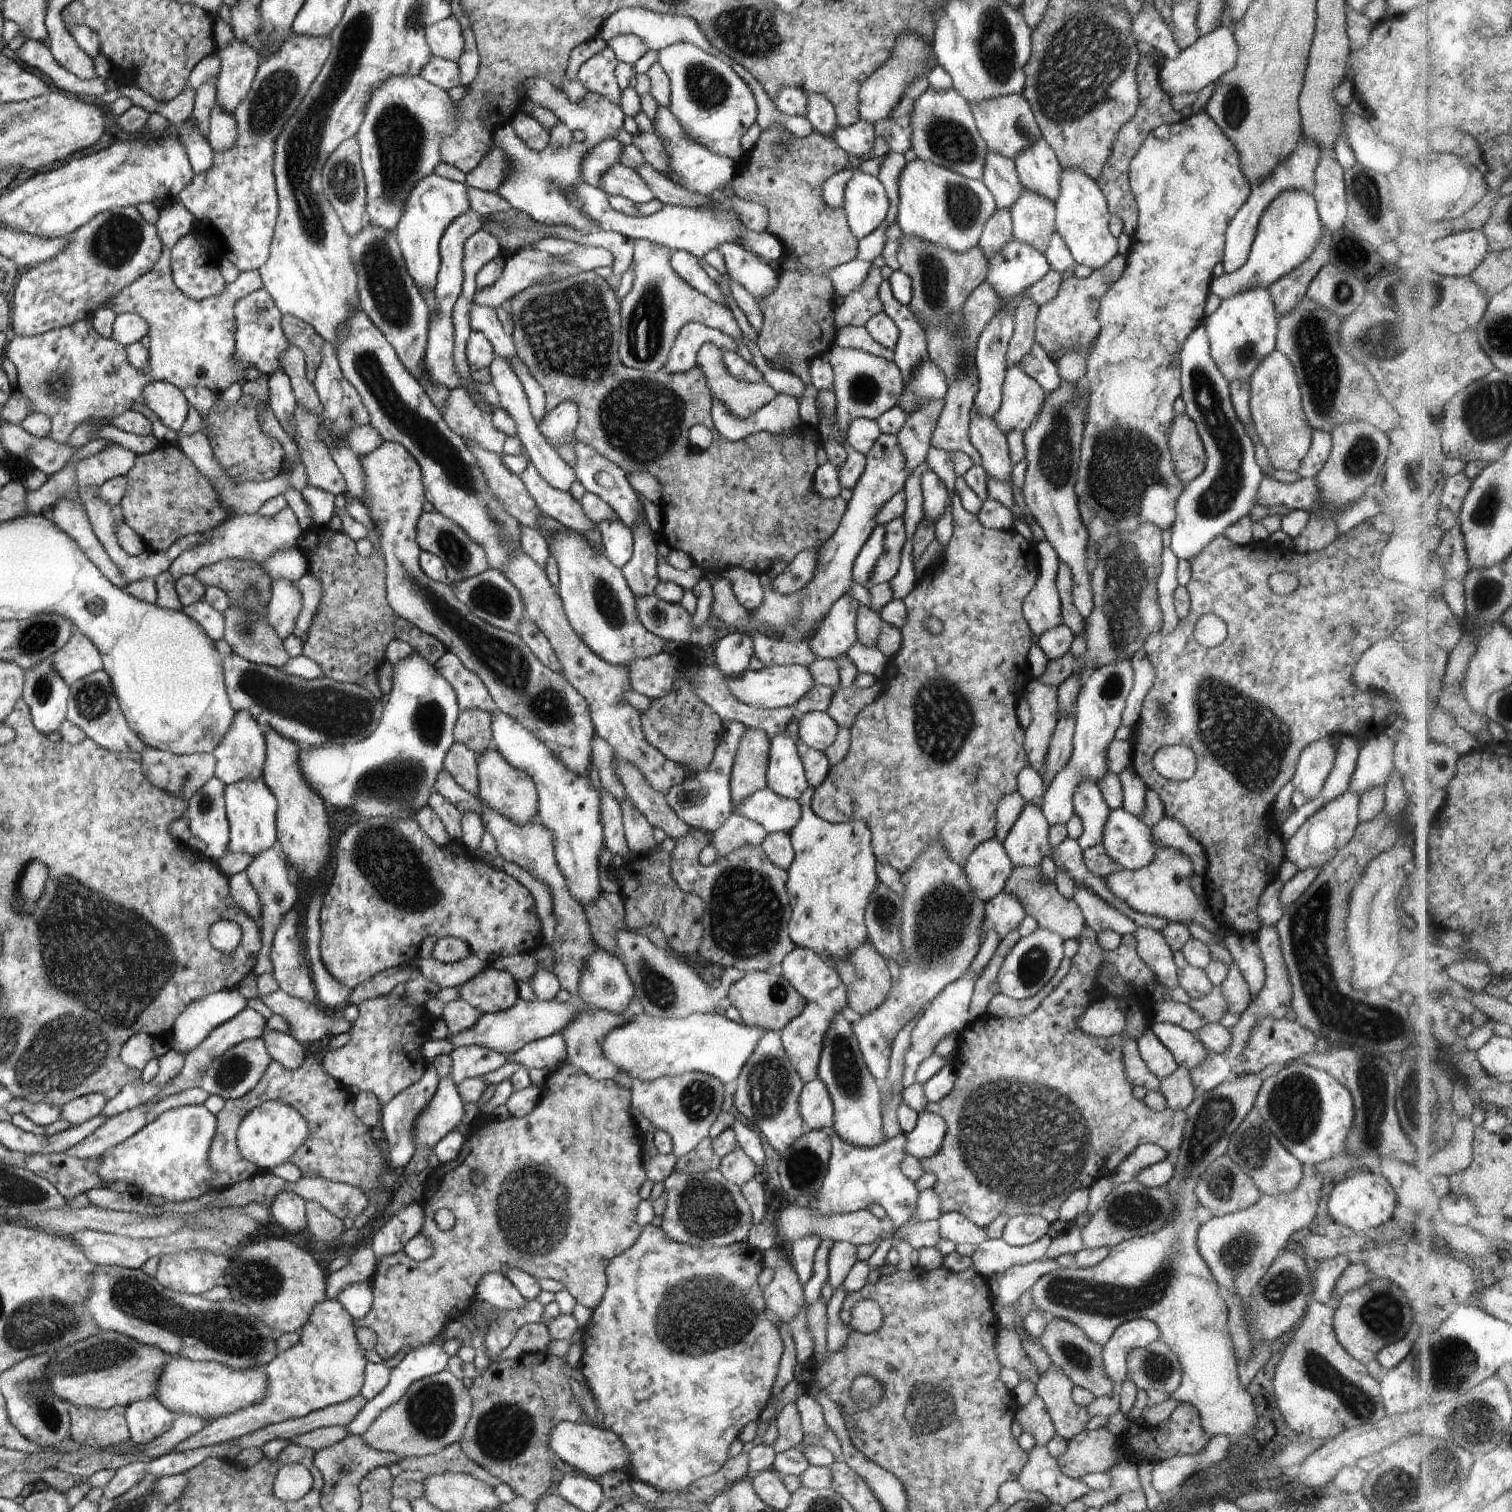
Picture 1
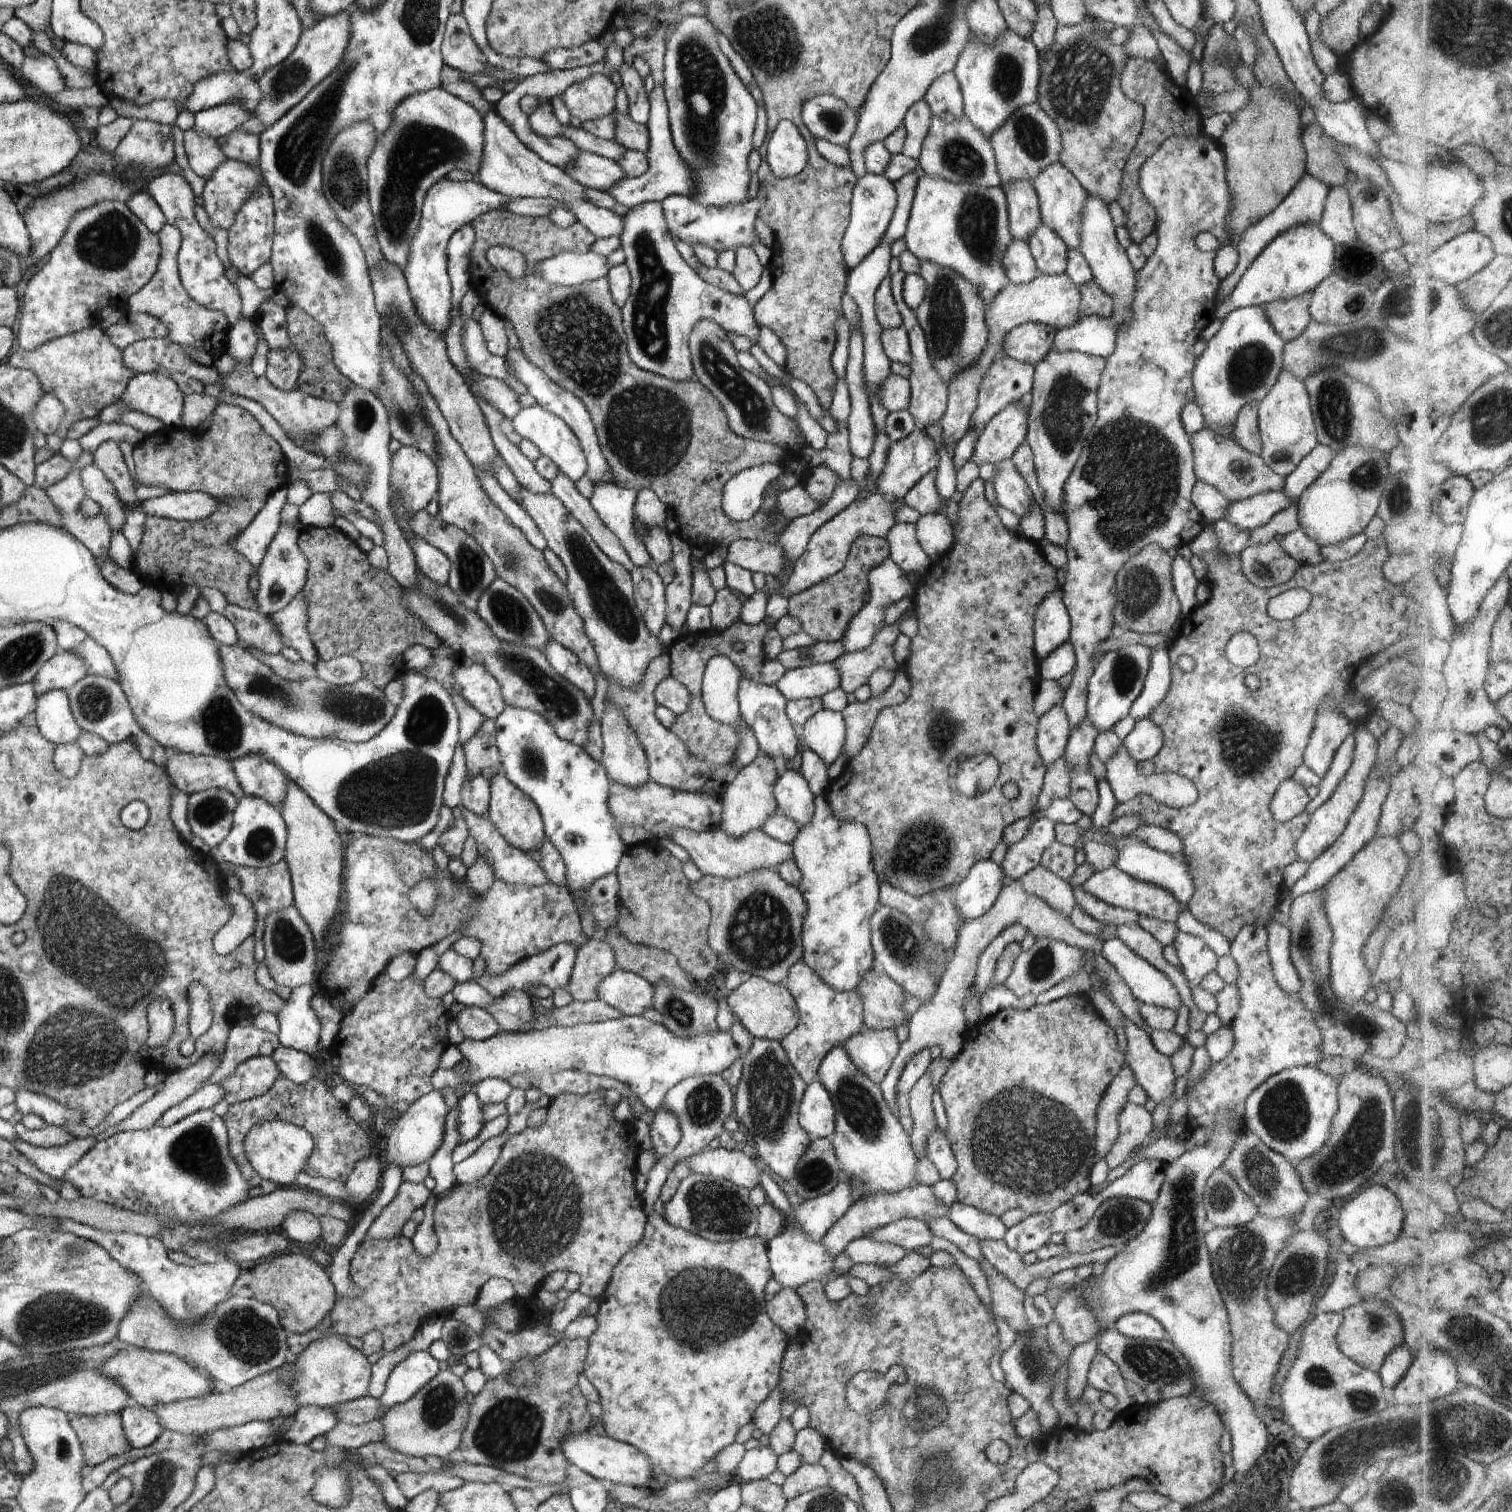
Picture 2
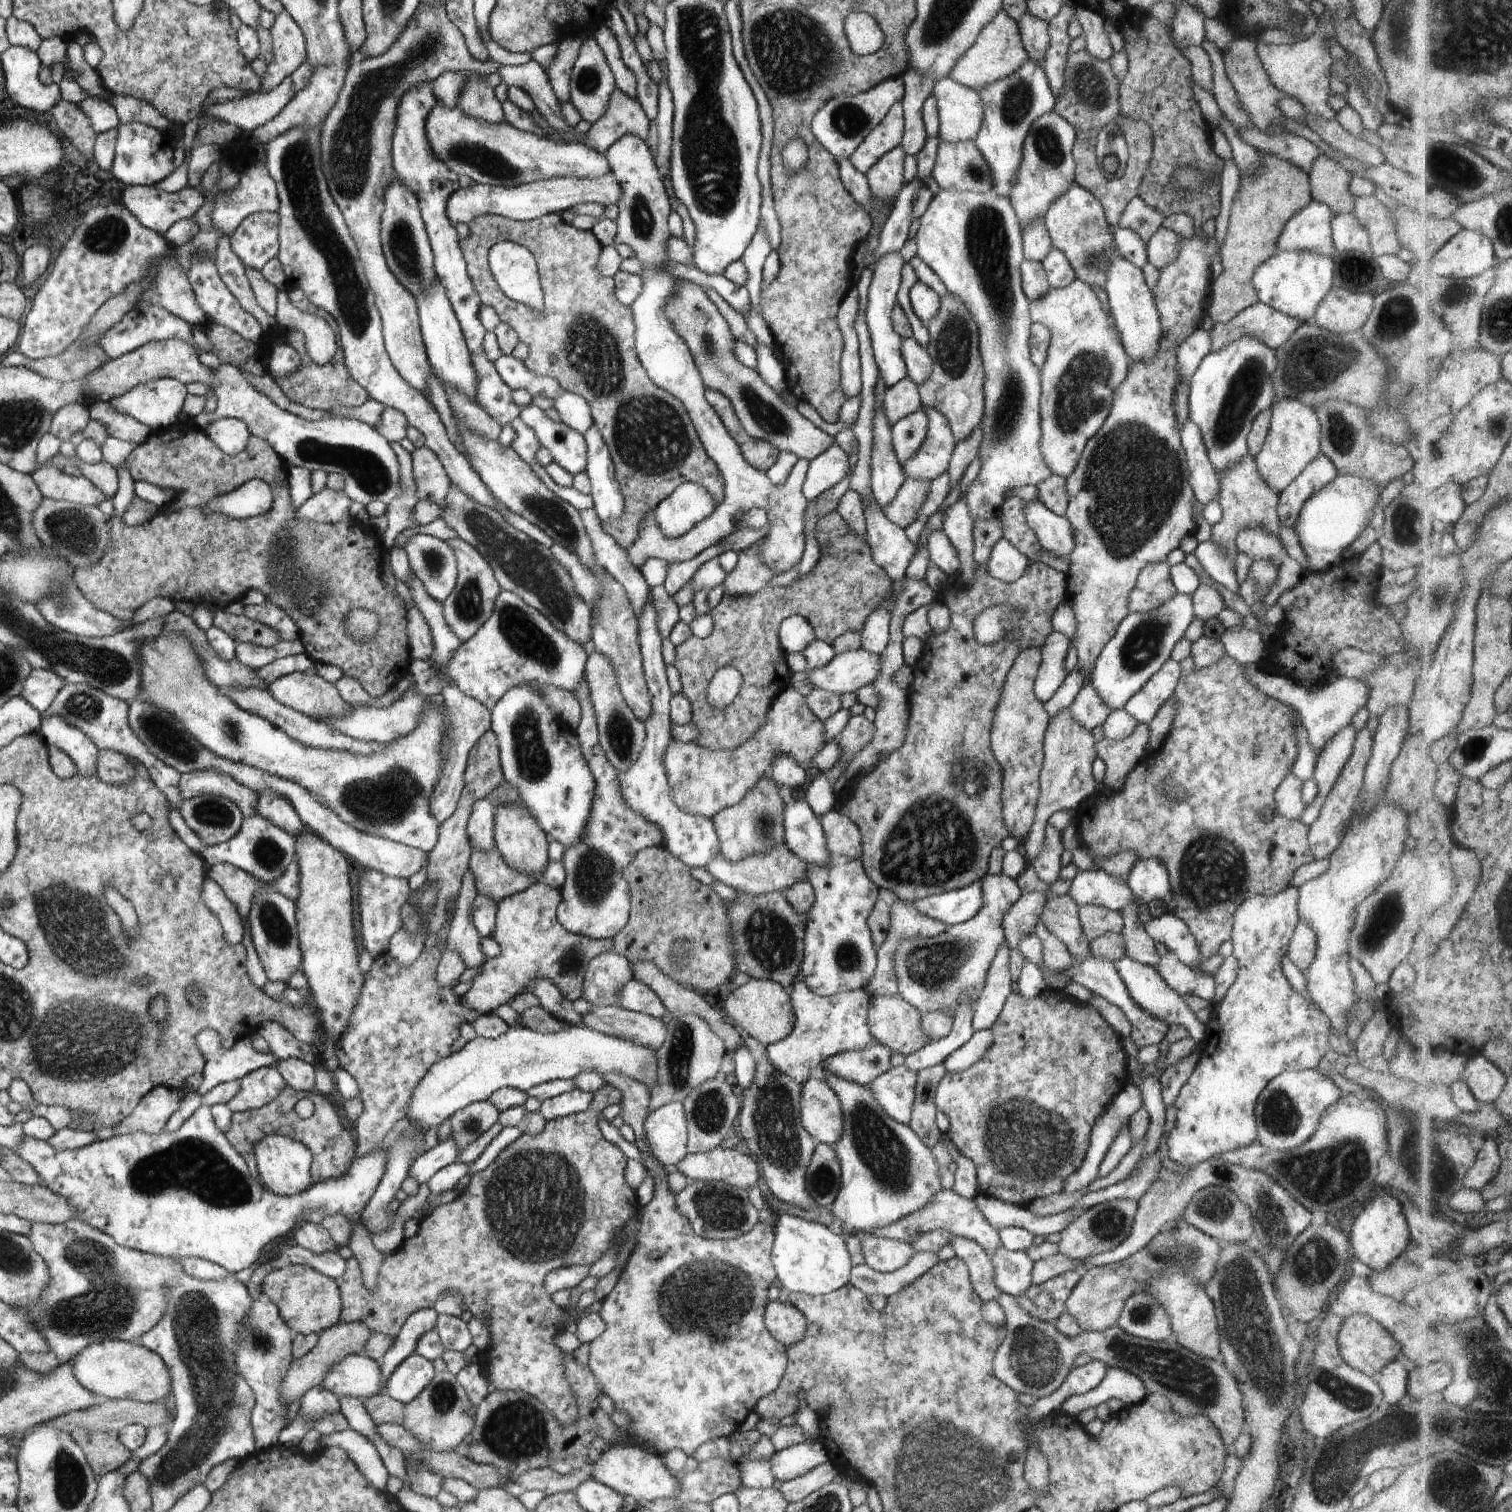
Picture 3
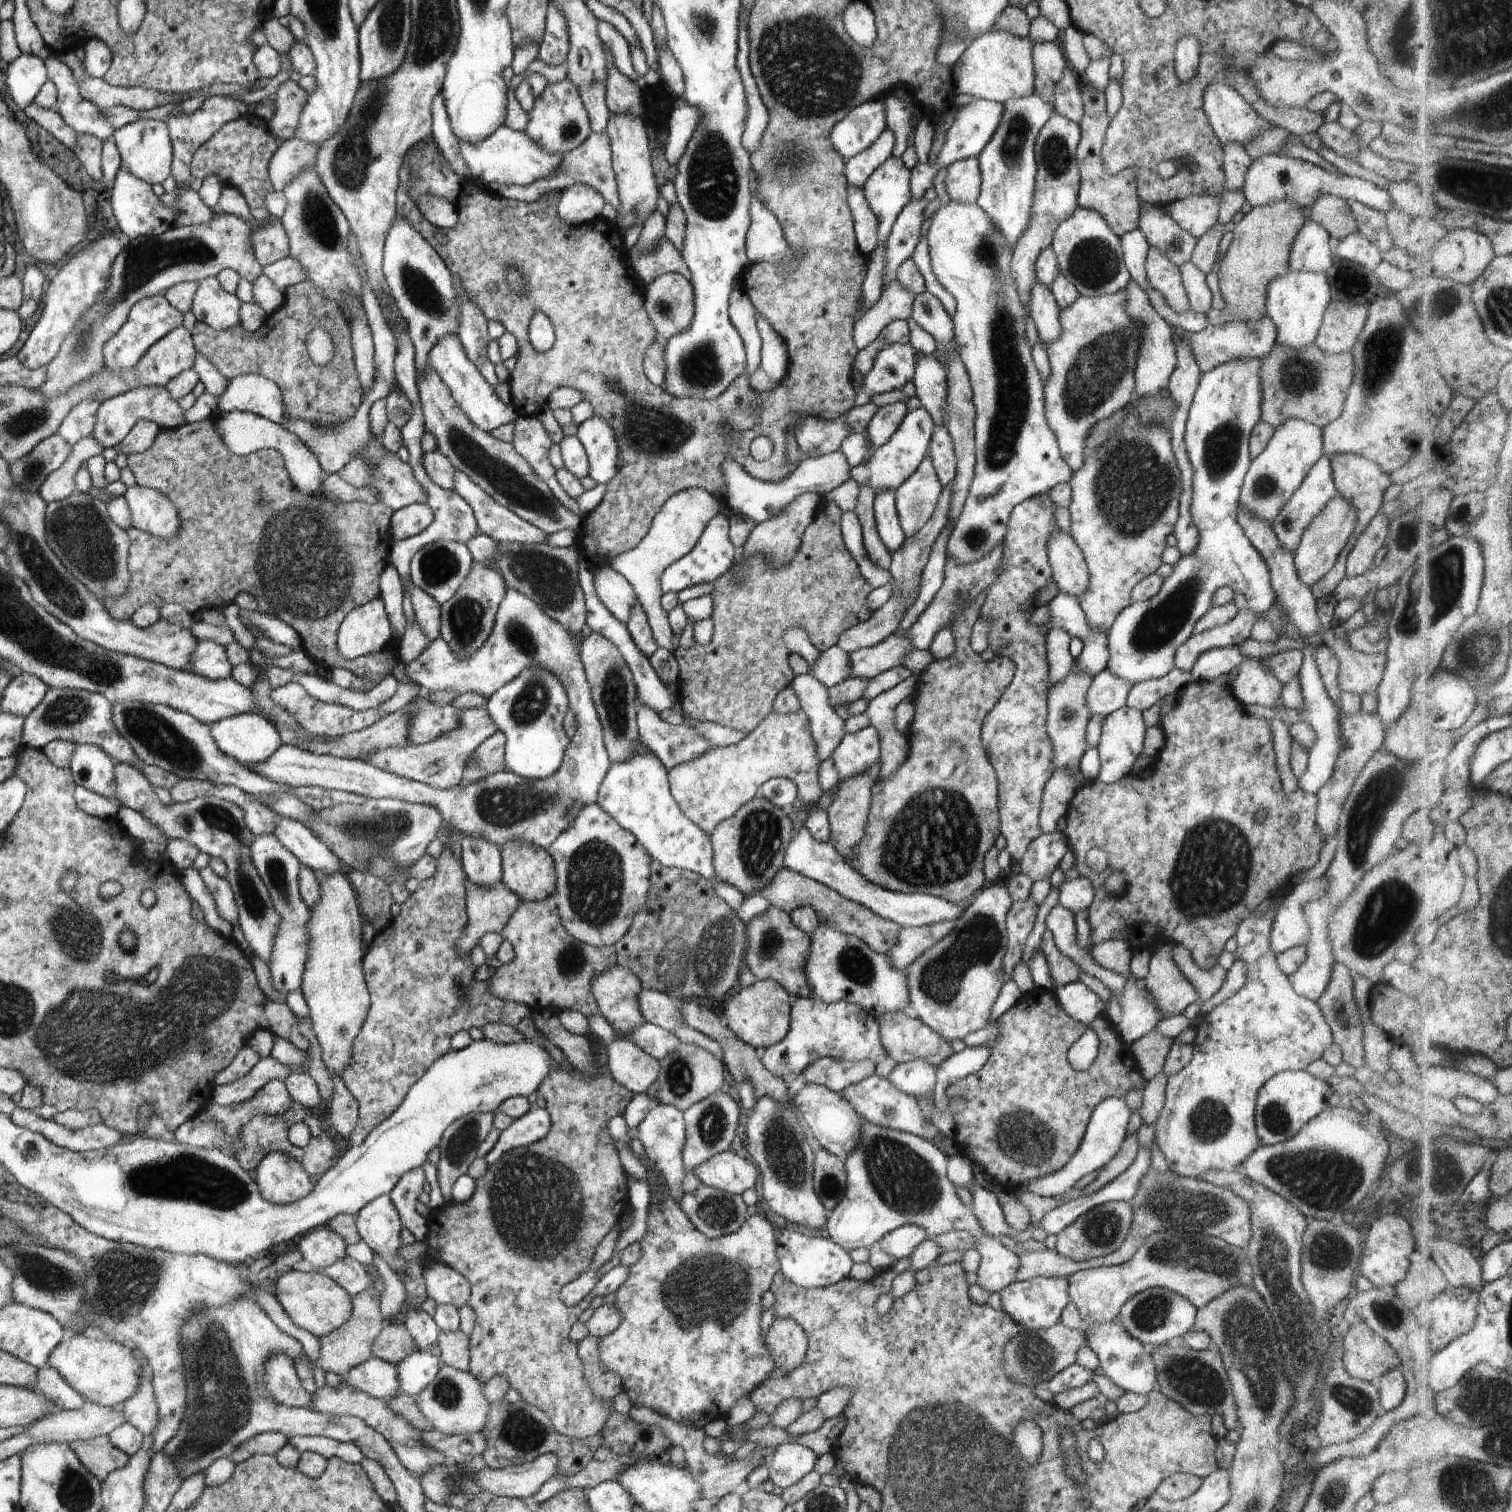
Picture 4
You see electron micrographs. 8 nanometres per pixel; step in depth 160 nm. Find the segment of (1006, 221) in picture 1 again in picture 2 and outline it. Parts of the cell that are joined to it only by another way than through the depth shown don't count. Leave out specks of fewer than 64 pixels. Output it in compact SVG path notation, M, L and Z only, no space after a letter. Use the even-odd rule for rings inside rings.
M1012 238L1002 254L1002 268L1011 284L1028 284L1038 274L1030 248L1024 240L1016 238Z

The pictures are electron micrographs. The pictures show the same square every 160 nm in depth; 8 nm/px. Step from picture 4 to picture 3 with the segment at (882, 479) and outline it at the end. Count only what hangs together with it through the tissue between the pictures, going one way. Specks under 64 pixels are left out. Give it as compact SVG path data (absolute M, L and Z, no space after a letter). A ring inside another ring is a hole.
M921 410L898 420L892 427L892 446L896 452L896 460L900 467L912 454L916 454L916 448L922 446L928 430L928 418ZM834 440L829 450L809 462L806 480L802 484L802 495L807 502L812 502L845 477L848 477L848 459Z

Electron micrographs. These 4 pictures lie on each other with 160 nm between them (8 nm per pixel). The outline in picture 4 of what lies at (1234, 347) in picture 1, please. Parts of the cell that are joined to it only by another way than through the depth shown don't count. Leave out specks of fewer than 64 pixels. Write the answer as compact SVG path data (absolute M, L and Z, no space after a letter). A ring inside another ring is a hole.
M1238 359L1221 364L1207 374L1201 374L1199 386L1190 406L1183 435L1184 449L1193 471L1191 518L1199 531L1199 540L1190 555L1181 555L1172 573L1163 580L1161 589L1149 600L1130 604L1118 614L1107 634L1109 664L1106 669L1132 684L1151 679L1162 679L1175 668L1178 648L1193 635L1195 625L1213 608L1213 599L1219 589L1227 587L1240 592L1255 615L1254 634L1251 639L1262 645L1274 645L1280 638L1279 632L1266 617L1273 608L1275 592L1270 585L1270 572L1260 554L1244 535L1237 520L1239 497L1243 479L1251 466L1249 437L1260 421L1261 387L1258 372L1260 359Z

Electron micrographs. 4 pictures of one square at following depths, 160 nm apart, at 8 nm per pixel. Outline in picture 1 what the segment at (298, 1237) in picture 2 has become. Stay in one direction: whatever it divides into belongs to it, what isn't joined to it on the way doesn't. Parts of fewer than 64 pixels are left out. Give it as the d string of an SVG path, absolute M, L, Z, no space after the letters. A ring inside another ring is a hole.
M292 1190L278 1192L269 1210L273 1221L284 1228L286 1232L296 1234L296 1232L308 1230L305 1201L298 1194L294 1194Z

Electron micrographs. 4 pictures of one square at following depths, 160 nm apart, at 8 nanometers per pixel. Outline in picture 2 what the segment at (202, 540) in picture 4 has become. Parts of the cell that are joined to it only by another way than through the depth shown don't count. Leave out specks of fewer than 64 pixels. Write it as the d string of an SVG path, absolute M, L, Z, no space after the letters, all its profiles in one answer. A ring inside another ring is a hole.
M219 403L211 415L210 428L200 434L195 430L184 428L176 430L176 428L165 426L156 434L146 436L142 444L134 447L132 462L136 469L138 485L160 486L160 488L166 488L169 493L204 492L218 502L218 508L212 516L196 521L176 521L147 515L144 520L140 548L133 556L130 570L140 578L140 581L156 588L158 592L169 589L179 594L182 586L198 586L200 589L217 588L224 594L228 603L256 612L258 610L257 594L250 592L250 580L252 580L254 568L242 554L230 548L230 542L242 530L248 528L248 524L264 508L268 497L286 486L289 466L278 442L261 428L250 412L240 406ZM308 527L300 532L297 541L302 554L308 558L306 583L302 591L306 594L308 608L308 635L313 643L317 658L330 661L341 655L350 655L360 662L361 678L384 691L391 681L396 681L406 670L402 662L404 650L410 646L421 645L431 652L438 650L440 640L420 618L412 616L402 606L402 586L387 572L373 568L367 560L367 554L343 534L338 527Z

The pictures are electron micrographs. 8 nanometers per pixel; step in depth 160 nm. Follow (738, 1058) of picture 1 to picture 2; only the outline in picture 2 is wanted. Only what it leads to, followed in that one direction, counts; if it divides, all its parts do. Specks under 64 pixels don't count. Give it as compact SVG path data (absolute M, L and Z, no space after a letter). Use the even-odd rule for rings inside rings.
M623 1015L600 1023L582 1023L578 1026L550 1026L536 1032L504 1032L484 1041L464 1039L456 1045L463 1060L468 1062L466 1076L448 1070L434 1072L433 1089L460 1090L460 1084L474 1084L486 1078L506 1081L512 1074L555 1074L564 1070L578 1070L587 1074L614 1078L624 1082L647 1108L658 1108L666 1092L689 1077L720 1075L740 1057L732 1034L716 1030L698 1036L676 1036L666 1026L651 1022L642 1016Z

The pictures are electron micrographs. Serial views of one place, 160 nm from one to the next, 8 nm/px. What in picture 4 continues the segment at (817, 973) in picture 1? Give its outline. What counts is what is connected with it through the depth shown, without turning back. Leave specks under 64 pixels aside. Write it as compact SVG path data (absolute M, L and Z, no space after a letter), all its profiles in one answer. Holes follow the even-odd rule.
M812 996L798 997L792 1004L789 1034L775 1046L767 1047L761 1062L766 1070L788 1086L815 1059L833 1057L851 1062L870 1060L877 1064L887 1056L881 1044L879 1025L870 1012L843 1001L828 1005Z

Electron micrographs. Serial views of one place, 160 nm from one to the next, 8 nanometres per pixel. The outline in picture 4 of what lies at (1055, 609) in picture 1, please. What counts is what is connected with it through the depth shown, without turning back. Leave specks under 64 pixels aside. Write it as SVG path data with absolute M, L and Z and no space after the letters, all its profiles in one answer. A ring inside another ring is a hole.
M1049 628L1045 634L1045 648L1047 649L1047 662L1049 665L1049 688L1064 680L1071 672L1076 660L1071 656L1069 647L1072 636L1062 628Z

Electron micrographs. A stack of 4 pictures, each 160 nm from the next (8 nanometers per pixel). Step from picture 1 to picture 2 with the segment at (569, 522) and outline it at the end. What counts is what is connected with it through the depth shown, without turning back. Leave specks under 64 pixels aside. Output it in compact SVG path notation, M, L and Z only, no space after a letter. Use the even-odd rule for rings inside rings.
M477 400L477 404L485 417L495 450L504 460L504 464L508 466L508 470L514 474L514 478L516 478L519 486L526 488L528 492L532 492L536 496L551 495L549 481L544 480L536 472L533 463L526 456L522 455L522 452L500 430L500 422L505 418L502 416L502 412L494 410L494 406L486 404L486 400Z

